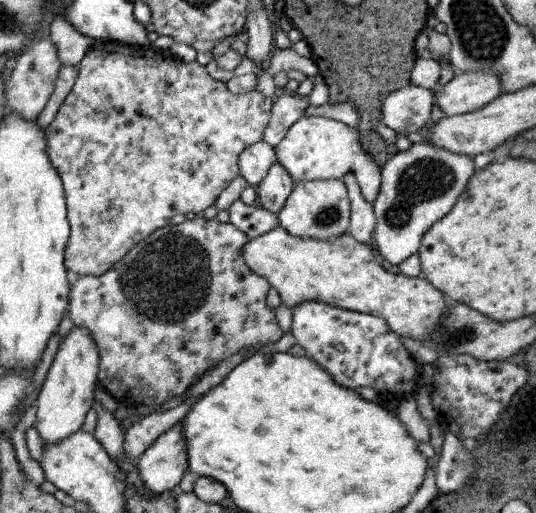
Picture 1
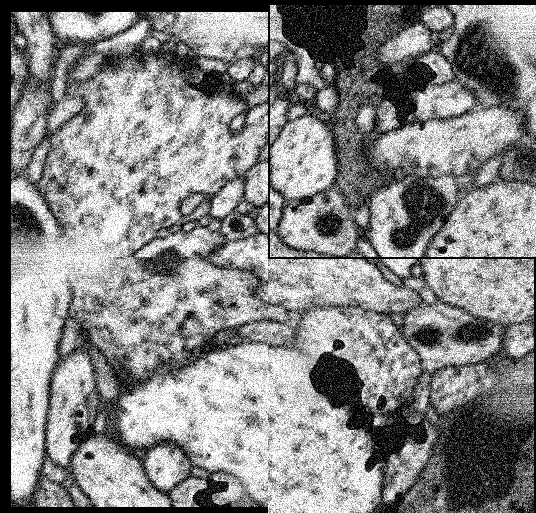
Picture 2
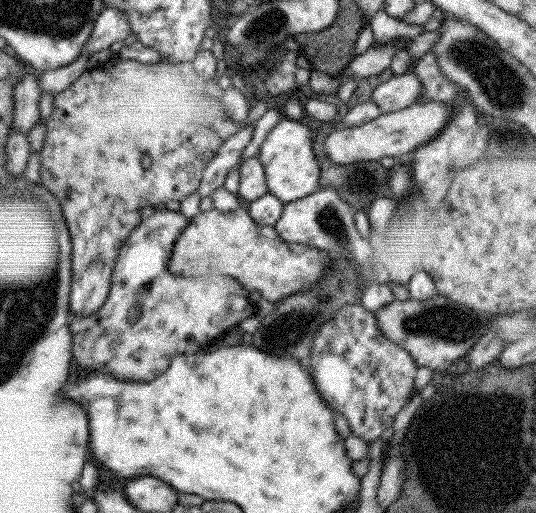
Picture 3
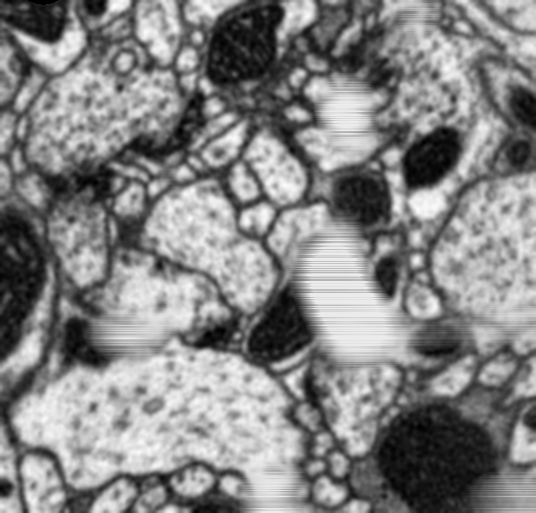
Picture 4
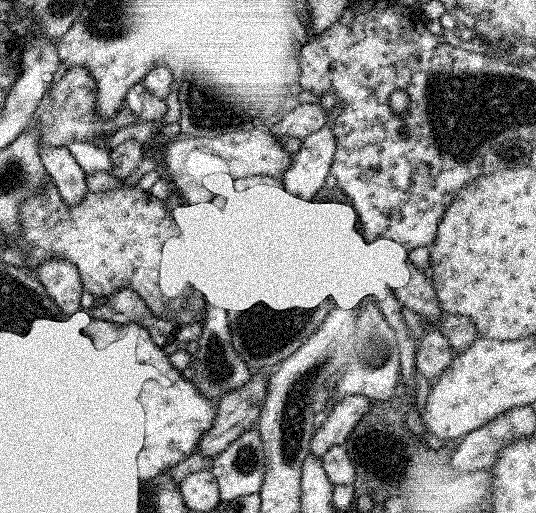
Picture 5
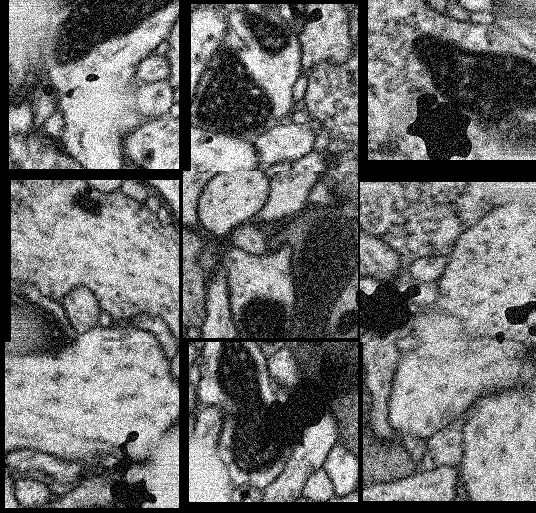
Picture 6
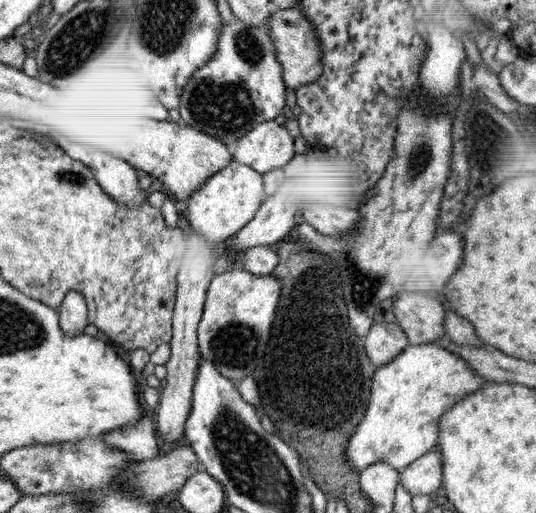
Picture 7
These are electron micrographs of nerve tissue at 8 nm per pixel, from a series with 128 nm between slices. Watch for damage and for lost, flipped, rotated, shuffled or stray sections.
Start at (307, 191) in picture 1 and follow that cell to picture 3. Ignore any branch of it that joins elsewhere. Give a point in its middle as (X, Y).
(324, 220)

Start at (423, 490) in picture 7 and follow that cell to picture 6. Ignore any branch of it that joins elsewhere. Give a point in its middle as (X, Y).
(446, 446)

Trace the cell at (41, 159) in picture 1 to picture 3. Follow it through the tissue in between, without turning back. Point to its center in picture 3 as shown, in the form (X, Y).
(13, 309)

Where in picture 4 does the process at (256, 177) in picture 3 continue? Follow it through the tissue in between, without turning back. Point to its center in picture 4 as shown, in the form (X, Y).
(243, 186)

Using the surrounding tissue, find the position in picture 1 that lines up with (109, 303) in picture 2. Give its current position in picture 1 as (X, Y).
(108, 317)

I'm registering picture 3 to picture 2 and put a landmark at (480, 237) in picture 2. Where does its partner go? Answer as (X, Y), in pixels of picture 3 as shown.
(473, 217)

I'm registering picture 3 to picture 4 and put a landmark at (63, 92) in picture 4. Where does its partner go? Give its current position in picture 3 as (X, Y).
(70, 103)

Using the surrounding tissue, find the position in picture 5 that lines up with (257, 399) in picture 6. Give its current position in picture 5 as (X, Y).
(244, 413)

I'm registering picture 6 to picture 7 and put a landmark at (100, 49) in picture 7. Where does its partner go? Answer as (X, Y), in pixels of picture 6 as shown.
(107, 33)

